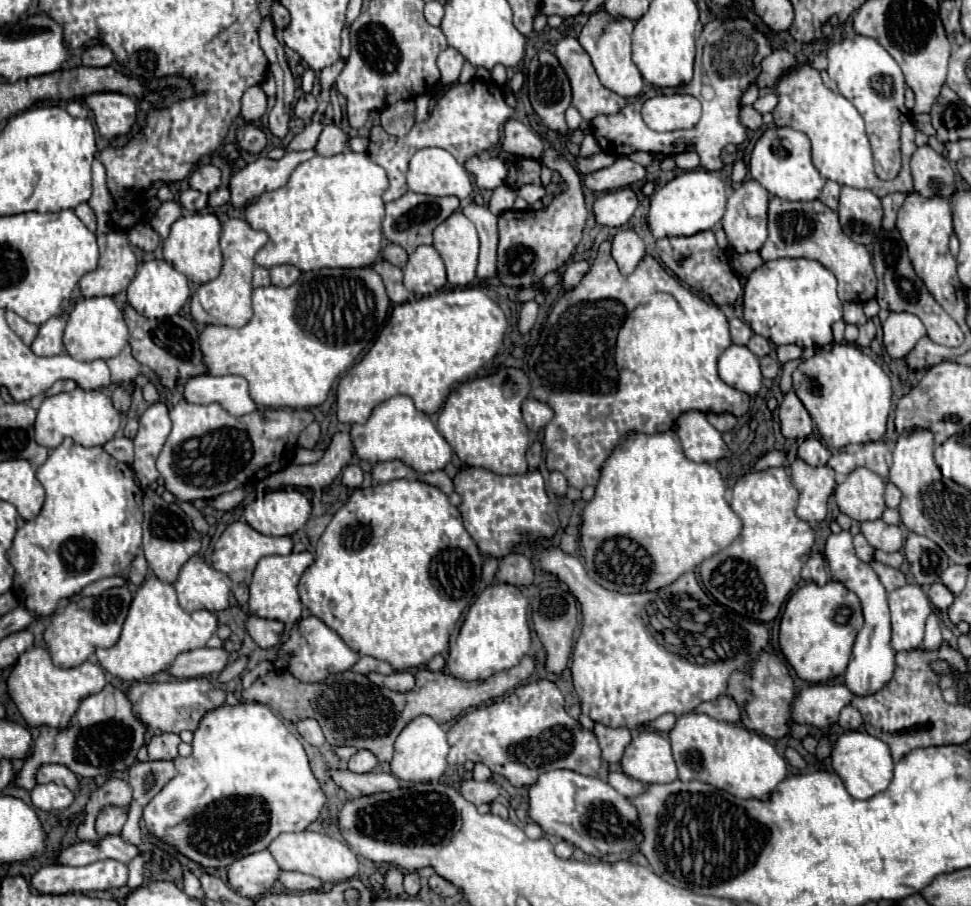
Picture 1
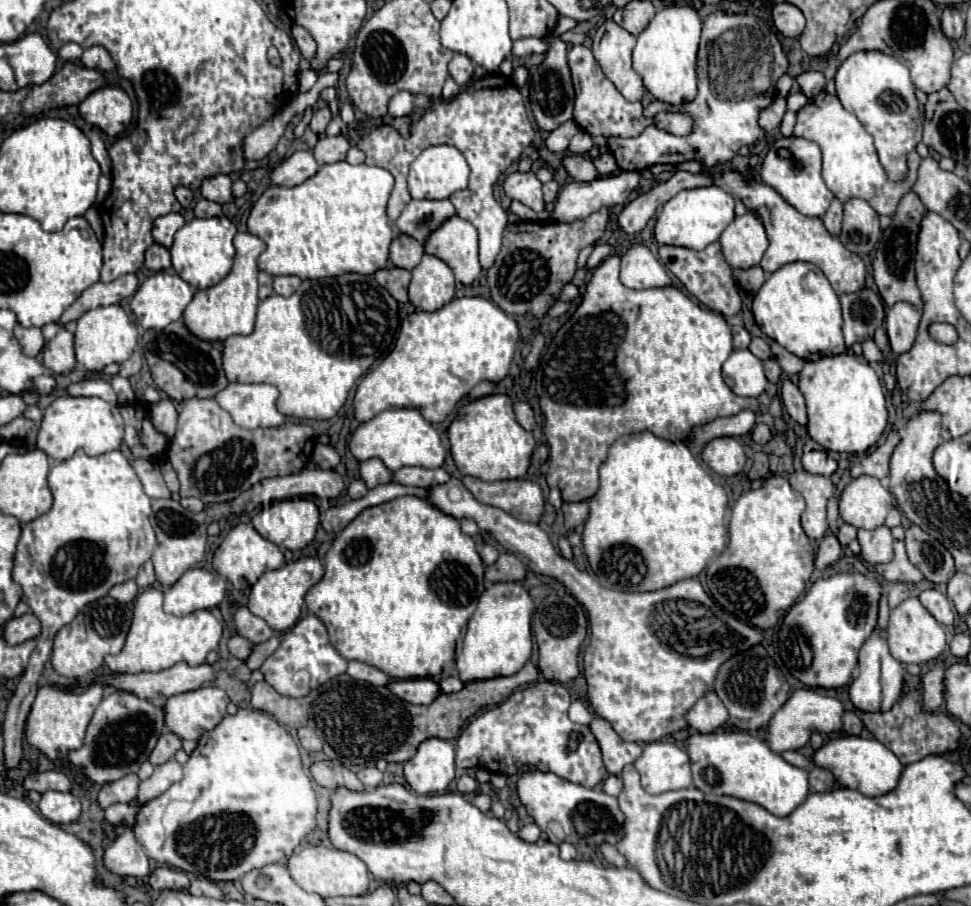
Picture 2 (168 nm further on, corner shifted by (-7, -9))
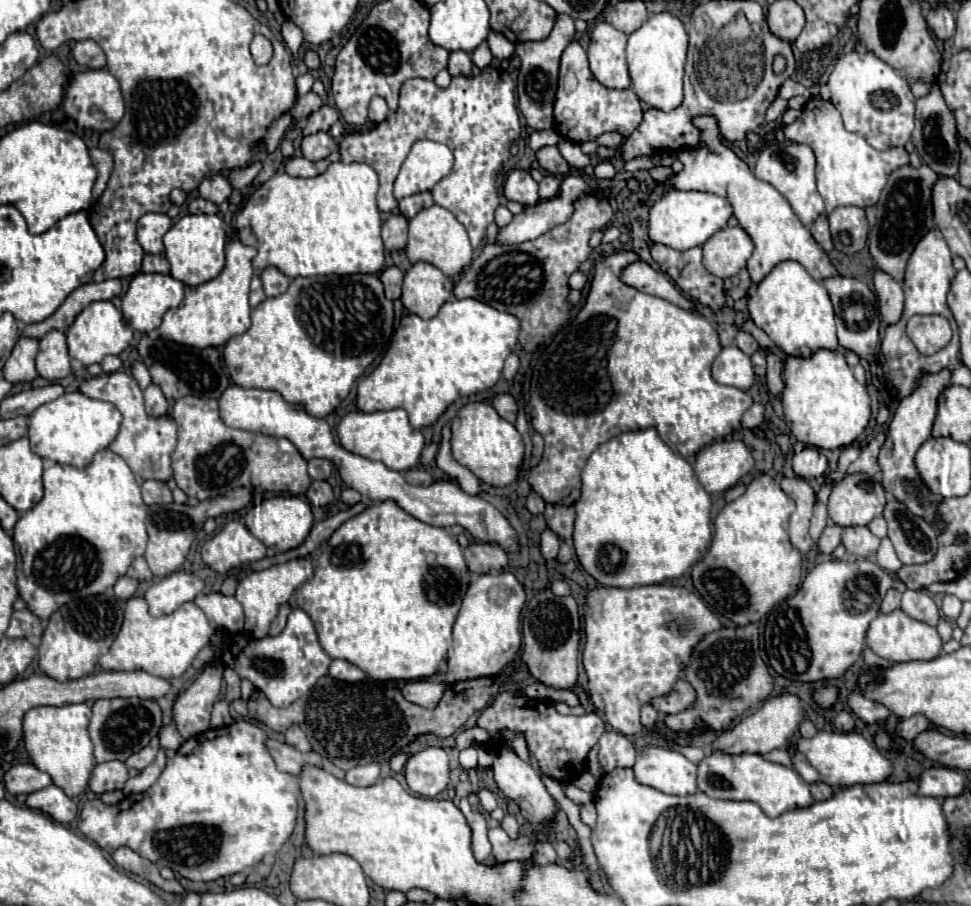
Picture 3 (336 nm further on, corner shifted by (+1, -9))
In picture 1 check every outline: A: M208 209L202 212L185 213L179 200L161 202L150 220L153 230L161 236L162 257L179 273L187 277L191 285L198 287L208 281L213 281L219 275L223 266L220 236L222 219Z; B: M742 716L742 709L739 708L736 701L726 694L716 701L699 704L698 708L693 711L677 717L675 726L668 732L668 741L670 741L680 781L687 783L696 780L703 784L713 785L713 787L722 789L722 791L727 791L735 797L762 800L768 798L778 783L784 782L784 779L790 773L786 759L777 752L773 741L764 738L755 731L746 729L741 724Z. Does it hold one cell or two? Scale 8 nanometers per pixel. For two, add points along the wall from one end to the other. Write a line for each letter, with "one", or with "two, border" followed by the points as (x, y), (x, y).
A: two, border (186, 214), (182, 215), (170, 227), (164, 240)
B: two, border (693, 710), (708, 714), (719, 720), (740, 723)

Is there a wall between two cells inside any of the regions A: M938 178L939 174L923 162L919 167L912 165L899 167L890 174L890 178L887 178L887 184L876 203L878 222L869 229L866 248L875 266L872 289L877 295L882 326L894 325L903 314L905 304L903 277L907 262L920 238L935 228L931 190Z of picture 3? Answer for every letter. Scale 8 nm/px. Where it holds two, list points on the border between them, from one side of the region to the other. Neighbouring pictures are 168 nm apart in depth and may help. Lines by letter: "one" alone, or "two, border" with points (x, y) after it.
A: two, border (875, 269), (884, 271), (902, 283)

